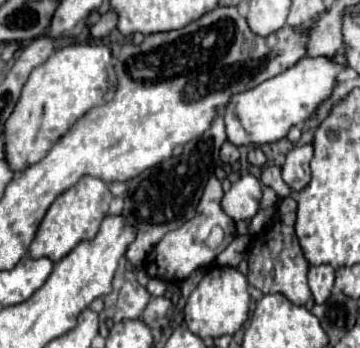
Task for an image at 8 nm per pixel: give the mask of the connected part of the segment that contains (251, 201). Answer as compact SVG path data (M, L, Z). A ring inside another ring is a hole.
M242 175L222 199L222 209L234 221L248 221L256 215L262 199L262 185L254 175Z

